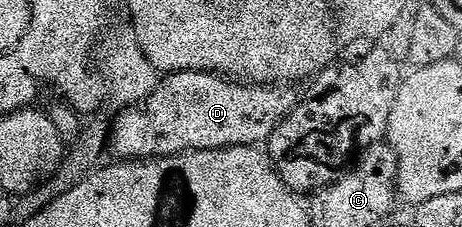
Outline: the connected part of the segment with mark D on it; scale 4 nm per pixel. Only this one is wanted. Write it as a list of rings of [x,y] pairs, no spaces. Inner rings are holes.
[[[206,71],[167,74],[144,105],[117,112],[108,143],[122,161],[167,159],[189,151],[223,151],[226,147],[258,147],[292,113],[300,101],[290,85],[255,85],[231,81]]]

